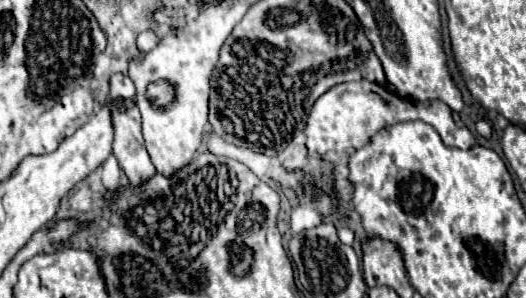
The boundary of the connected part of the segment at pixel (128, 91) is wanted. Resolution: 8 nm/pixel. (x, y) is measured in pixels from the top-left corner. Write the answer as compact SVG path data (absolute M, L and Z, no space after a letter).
M115 74L111 78L109 98L111 100L117 100L117 98L135 98L135 84L133 84L133 80L123 76L123 74Z

